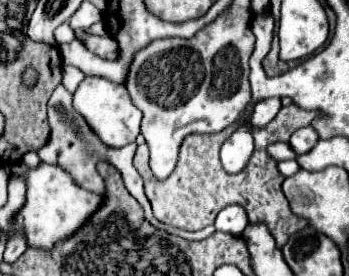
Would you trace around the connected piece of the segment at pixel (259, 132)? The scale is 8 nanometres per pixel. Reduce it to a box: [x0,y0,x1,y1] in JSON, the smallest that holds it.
[133,104,321,248]

